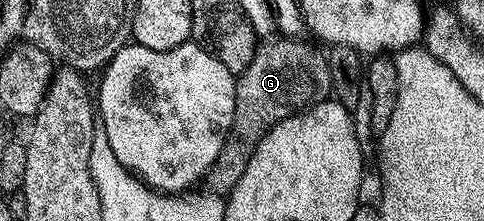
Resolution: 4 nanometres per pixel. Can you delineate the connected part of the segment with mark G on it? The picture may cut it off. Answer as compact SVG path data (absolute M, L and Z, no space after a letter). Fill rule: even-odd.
M271 38L260 43L253 54L253 62L245 71L238 73L235 81L235 113L231 123L231 133L227 135L221 154L217 154L217 162L201 184L210 195L228 197L233 186L241 182L241 174L245 174L245 166L249 166L249 158L253 158L253 150L265 138L265 134L278 120L284 120L295 113L304 111L313 104L332 95L331 75L327 65L327 57L321 51L310 48L303 38Z

